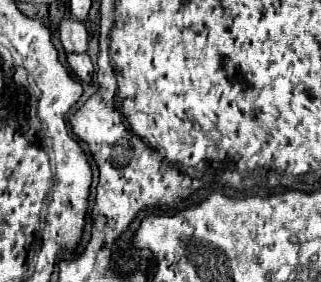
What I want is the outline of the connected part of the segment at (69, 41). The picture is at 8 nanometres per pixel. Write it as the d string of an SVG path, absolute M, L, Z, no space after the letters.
M62 19L58 29L60 29L60 41L66 51L84 53L88 49L88 33L86 33L86 27L82 21Z

